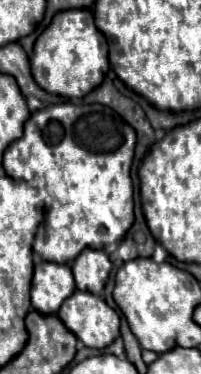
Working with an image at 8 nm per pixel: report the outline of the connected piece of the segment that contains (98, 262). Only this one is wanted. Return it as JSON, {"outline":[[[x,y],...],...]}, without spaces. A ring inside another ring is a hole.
{"outline":[[[84,249],[76,257],[74,267],[72,267],[76,289],[88,291],[88,293],[94,293],[94,295],[102,293],[110,269],[112,269],[112,263],[102,249],[98,249],[98,251]]]}

